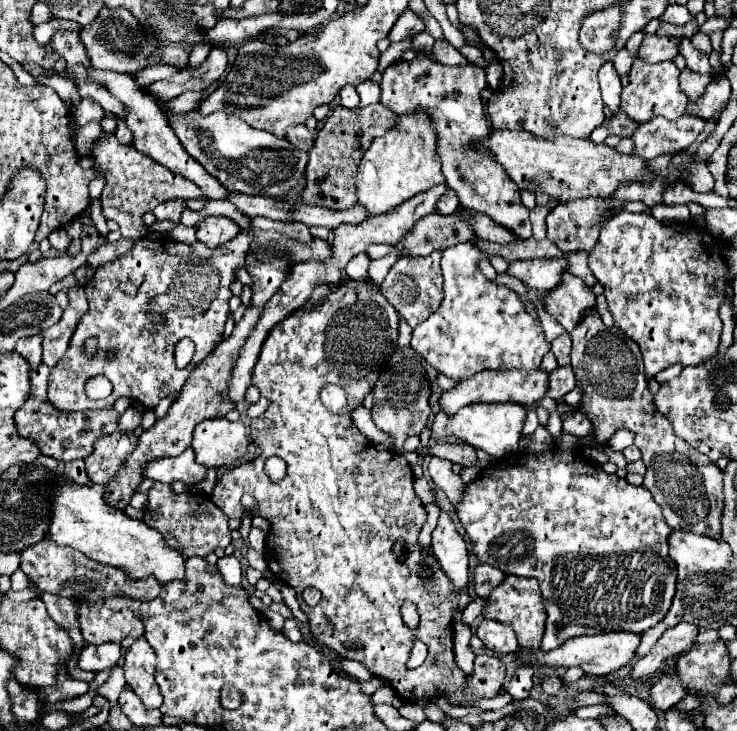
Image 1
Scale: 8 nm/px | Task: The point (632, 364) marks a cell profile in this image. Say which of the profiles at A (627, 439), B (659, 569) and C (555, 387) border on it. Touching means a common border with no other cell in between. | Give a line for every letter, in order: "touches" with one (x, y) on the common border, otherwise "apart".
A: touches (623, 428)
B: touches (659, 507)
C: touches (574, 374)

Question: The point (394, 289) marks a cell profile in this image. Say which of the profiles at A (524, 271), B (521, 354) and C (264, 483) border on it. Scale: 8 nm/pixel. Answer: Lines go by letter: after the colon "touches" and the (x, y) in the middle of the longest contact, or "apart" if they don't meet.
A: apart
B: touches (442, 292)
C: touches (389, 302)

